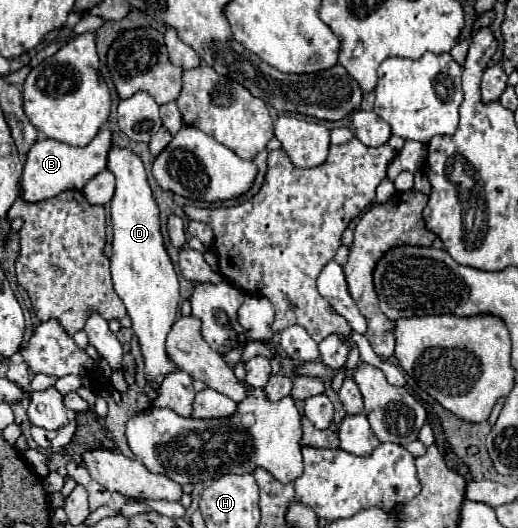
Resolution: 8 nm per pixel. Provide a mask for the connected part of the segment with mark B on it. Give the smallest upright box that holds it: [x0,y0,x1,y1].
[22,129,112,203]

